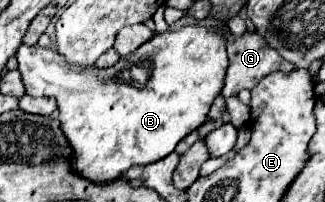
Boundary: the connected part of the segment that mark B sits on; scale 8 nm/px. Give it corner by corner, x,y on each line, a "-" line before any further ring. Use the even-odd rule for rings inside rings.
200,24
168,28
162,34
154,34
148,44
134,50
124,58
124,62
120,58
118,64
106,70
96,70
94,66
86,70
80,66
68,66
54,48
26,44
18,48
16,58
18,70
22,72
26,84
26,94
54,96
58,100
60,124
70,146
74,148
74,170
92,182
114,180
134,164
144,166
174,152
176,144
186,134
206,122
214,98
222,92
228,64
226,40
222,40
222,32
202,28

